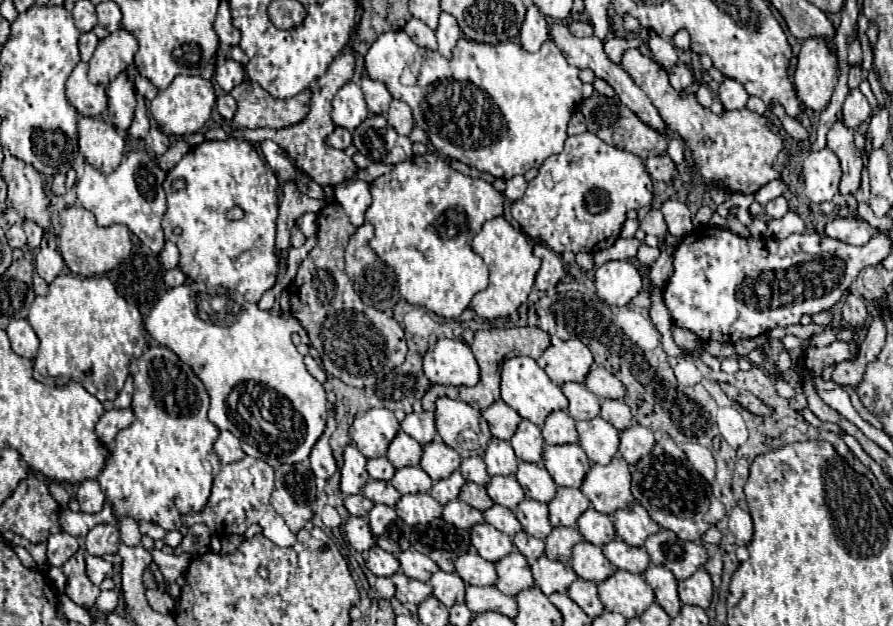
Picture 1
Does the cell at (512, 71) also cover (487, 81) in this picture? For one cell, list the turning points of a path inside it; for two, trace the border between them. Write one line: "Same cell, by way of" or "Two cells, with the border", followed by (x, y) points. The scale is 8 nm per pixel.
Same cell, by way of (501, 81)

